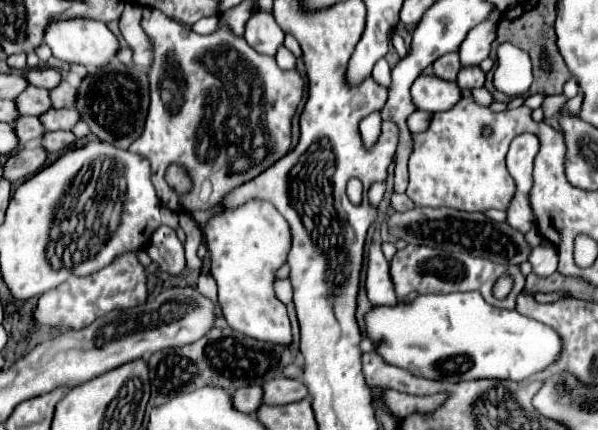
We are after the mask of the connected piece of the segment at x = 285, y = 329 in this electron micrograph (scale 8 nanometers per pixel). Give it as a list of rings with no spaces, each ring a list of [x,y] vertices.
[[[247,201],[235,209],[215,213],[203,227],[211,255],[211,275],[219,287],[223,317],[235,331],[271,343],[291,343],[287,307],[275,295],[277,269],[289,253],[289,225],[283,215],[265,201]]]

